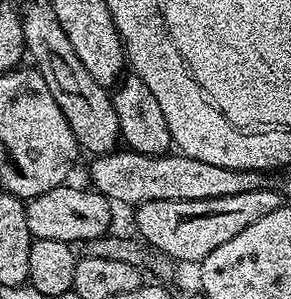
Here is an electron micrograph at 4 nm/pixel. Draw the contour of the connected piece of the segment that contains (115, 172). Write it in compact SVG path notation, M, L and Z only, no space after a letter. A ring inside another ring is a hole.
M113 150L95 157L92 164L91 187L110 202L139 206L155 200L185 200L202 202L206 198L226 198L230 194L246 194L250 190L265 187L263 172L230 170L226 166L214 166L210 162L198 162L183 154L147 156L131 150Z

